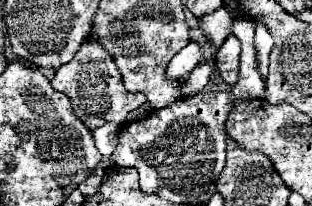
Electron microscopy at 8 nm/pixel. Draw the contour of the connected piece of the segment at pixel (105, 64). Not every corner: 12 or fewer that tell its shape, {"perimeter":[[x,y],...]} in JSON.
{"perimeter":[[95,38],[55,70],[51,84],[69,96],[93,130],[123,124],[145,102]]}

